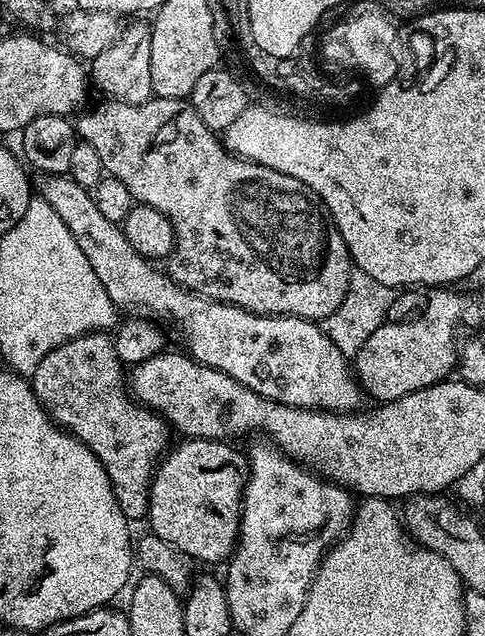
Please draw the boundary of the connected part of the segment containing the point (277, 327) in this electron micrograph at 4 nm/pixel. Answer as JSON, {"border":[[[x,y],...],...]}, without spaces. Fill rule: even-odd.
{"border":[[[50,175],[43,181],[46,182],[40,189],[41,197],[56,211],[56,215],[60,215],[60,219],[64,219],[64,227],[68,227],[68,231],[72,231],[80,243],[80,251],[84,251],[92,271],[96,271],[100,283],[104,283],[104,291],[108,291],[108,299],[112,299],[115,309],[126,315],[145,317],[155,323],[171,321],[178,328],[189,356],[202,365],[224,371],[224,375],[236,379],[236,383],[244,383],[244,387],[256,391],[269,401],[297,409],[325,409],[327,413],[348,413],[363,408],[364,390],[352,372],[351,362],[325,334],[321,324],[306,321],[302,317],[250,313],[246,309],[225,305],[223,301],[212,301],[182,288],[170,278],[169,272],[162,270],[161,273],[157,264],[139,255],[136,247],[128,243],[121,224],[106,218],[100,207],[96,207],[91,190],[80,187],[80,183],[68,175]]]}

